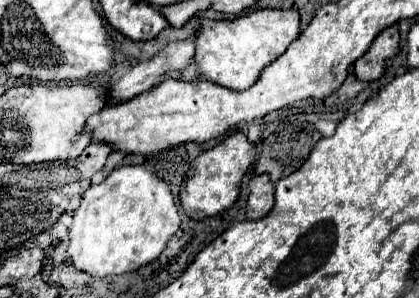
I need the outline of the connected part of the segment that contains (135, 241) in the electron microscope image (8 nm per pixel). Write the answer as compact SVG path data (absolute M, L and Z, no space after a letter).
M120 166L102 184L90 186L84 192L82 204L74 212L74 222L70 226L68 256L76 268L100 278L132 272L156 260L160 252L166 248L168 238L178 230L178 226L180 226L180 214L174 204L170 186L142 166Z

